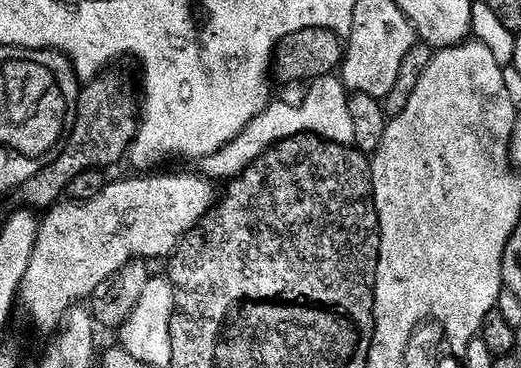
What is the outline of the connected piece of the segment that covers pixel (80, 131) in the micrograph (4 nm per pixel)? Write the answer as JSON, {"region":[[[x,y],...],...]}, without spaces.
{"region":[[[103,73],[83,87],[85,89],[78,98],[76,108],[76,128],[69,131],[64,153],[54,164],[50,162],[43,165],[41,172],[21,186],[20,195],[25,205],[38,210],[49,209],[61,201],[60,196],[70,182],[82,172],[108,168],[127,157],[137,134],[140,110],[135,103],[132,105],[128,99],[122,98],[122,90],[115,82],[115,76],[110,73]]]}

